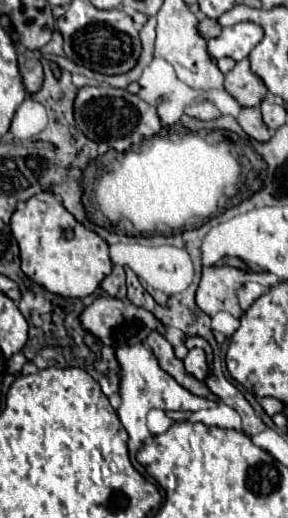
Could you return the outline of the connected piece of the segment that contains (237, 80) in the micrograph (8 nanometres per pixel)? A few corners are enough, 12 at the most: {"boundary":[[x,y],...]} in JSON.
{"boundary":[[248,58],[226,74],[224,88],[242,106],[268,94]]}

